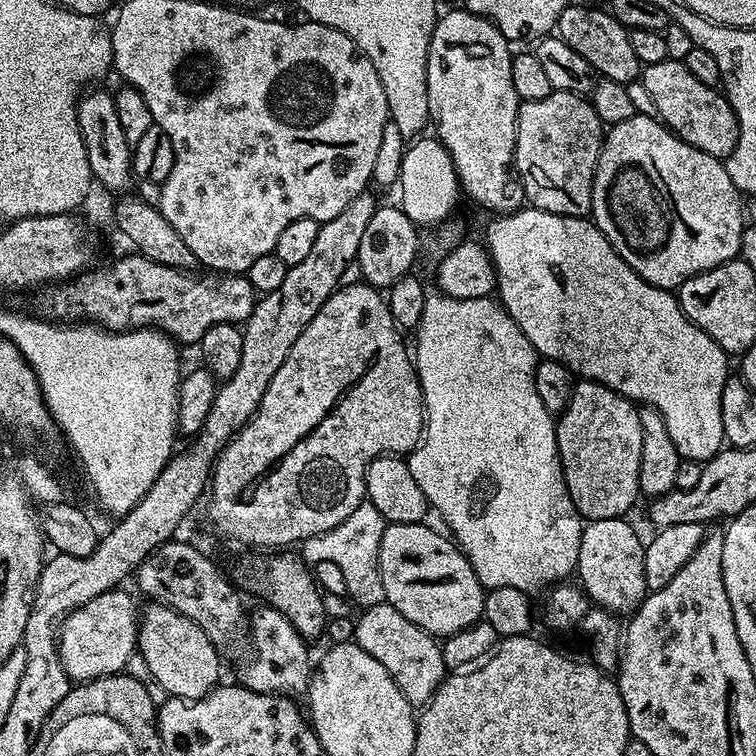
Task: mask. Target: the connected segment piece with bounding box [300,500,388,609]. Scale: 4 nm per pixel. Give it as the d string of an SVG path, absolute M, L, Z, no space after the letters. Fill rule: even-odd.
M367 500L360 503L357 510L325 535L316 535L301 543L300 556L310 566L318 562L333 562L341 567L345 576L346 588L350 600L354 600L361 609L386 602L385 586L382 585L381 572L377 562L378 550L381 548L382 534L387 528L387 521L382 518L374 505Z

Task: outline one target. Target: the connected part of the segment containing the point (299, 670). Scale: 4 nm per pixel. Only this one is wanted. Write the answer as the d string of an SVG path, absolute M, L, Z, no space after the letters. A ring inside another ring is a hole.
M260 606L250 616L250 644L256 647L256 660L245 670L247 683L255 692L291 694L300 698L307 693L314 671L314 658L308 653L309 641L294 630L292 623L277 608Z

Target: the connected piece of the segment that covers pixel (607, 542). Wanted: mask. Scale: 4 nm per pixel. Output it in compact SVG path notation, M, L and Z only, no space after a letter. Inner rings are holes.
M602 518L601 520L587 521L582 534L582 546L578 550L575 575L580 576L580 580L578 579L579 587L584 589L584 593L595 607L613 614L635 612L649 593L646 586L646 558L644 557L646 544L643 539L640 541L635 526L627 524L628 522L624 518Z

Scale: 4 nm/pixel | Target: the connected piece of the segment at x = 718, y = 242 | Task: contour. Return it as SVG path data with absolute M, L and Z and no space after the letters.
M637 114L607 129L592 183L591 219L606 234L610 246L646 282L659 288L679 289L690 278L740 255L746 227L742 194L730 182L724 160L714 158L678 138L655 115Z

